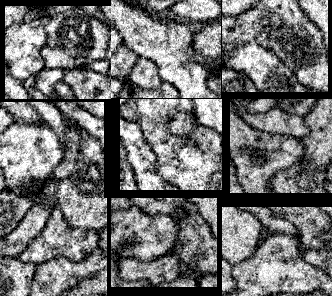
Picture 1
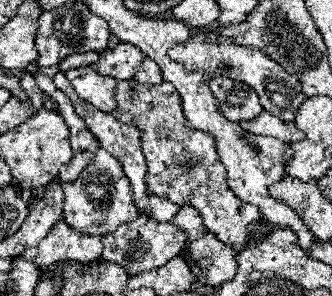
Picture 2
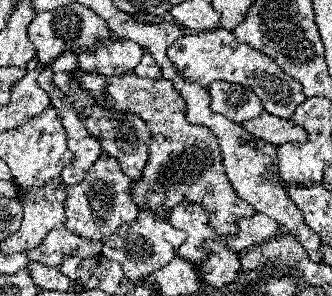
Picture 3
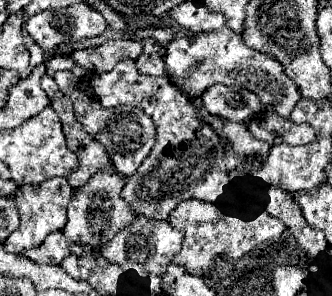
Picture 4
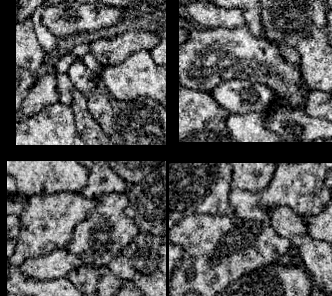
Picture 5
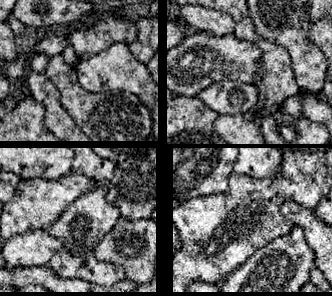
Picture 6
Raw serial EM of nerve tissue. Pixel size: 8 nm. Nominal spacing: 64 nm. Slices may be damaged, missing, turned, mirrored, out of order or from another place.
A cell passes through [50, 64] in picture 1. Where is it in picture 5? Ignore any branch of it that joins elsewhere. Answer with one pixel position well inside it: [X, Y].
[62, 20]

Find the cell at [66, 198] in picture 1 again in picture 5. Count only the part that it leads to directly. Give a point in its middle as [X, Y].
[105, 233]

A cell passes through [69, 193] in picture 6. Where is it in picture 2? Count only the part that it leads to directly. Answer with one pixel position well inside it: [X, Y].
[47, 206]

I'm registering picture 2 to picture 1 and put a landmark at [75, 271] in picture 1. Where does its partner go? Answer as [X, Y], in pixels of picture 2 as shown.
[80, 272]

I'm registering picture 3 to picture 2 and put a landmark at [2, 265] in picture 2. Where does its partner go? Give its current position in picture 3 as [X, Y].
[2, 265]

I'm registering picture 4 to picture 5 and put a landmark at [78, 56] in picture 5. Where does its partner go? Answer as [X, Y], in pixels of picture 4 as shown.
[63, 60]

